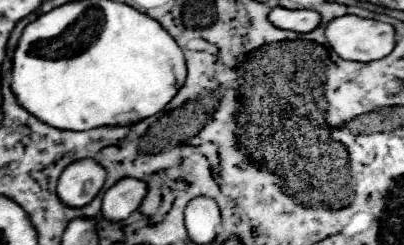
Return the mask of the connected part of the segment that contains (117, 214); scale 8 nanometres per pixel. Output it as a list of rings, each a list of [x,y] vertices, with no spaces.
[[[123,178],[119,180],[115,186],[111,186],[105,192],[105,200],[103,200],[103,216],[111,222],[119,222],[125,220],[129,214],[133,214],[143,198],[147,196],[147,184],[143,180],[135,180],[135,178]]]

